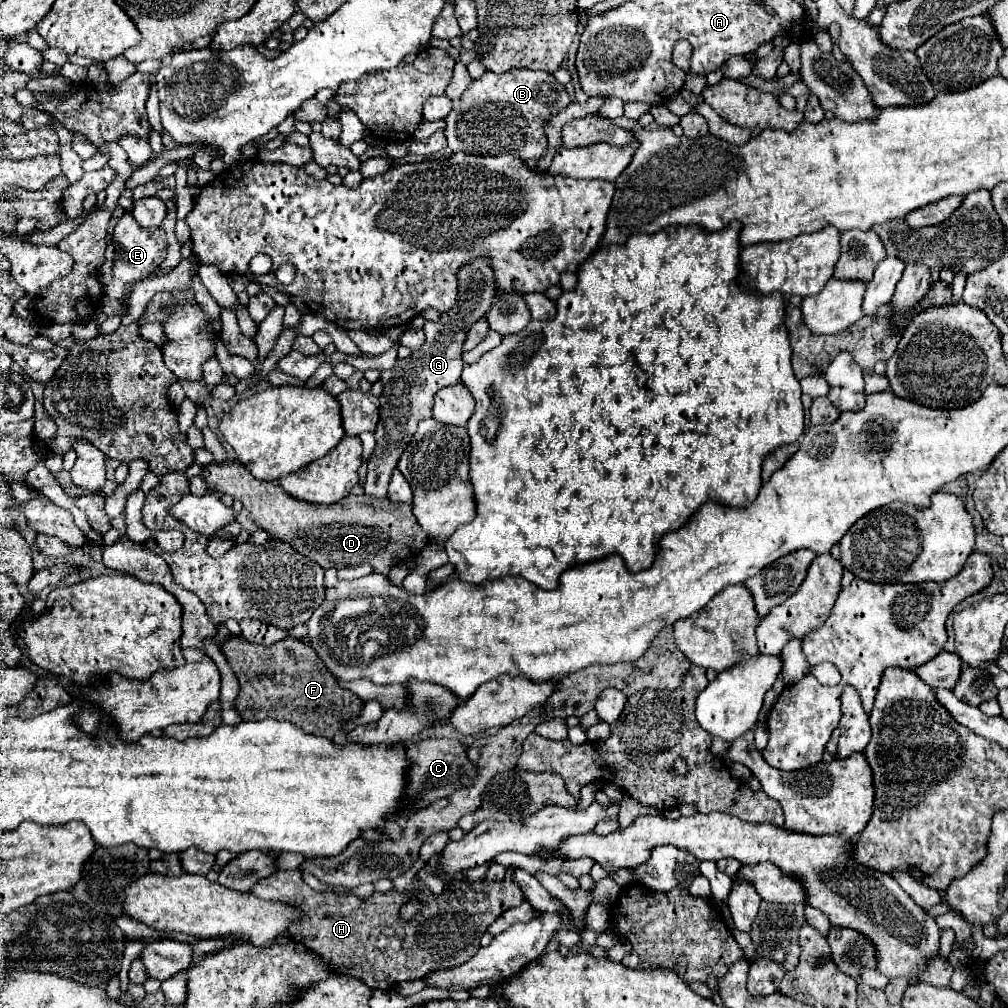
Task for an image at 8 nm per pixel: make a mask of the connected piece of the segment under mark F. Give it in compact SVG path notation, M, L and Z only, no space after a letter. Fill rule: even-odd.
M228 638L222 644L222 654L240 684L234 708L240 712L242 720L290 720L306 734L332 740L342 728L342 722L346 722L346 718L354 718L354 714L362 710L362 700L340 688L336 678L318 662L314 648L298 638L284 638L274 646L252 644L244 638ZM334 706L346 706L346 710L334 710Z

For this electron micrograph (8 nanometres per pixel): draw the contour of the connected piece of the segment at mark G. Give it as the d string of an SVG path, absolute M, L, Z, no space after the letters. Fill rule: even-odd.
M476 258L470 266L462 268L458 274L460 292L458 292L458 304L444 312L436 322L426 322L426 344L416 350L410 358L398 360L396 368L382 370L382 382L384 392L380 396L380 422L374 432L376 436L376 450L368 462L368 476L364 484L364 494L372 498L384 498L388 490L388 482L392 476L392 470L398 464L398 458L406 444L410 442L416 426L424 418L432 418L432 406L434 406L434 394L444 388L460 382L460 372L464 368L462 364L462 344L466 338L468 328L480 320L492 306L492 300L496 296L494 292L494 276L492 268L486 258Z

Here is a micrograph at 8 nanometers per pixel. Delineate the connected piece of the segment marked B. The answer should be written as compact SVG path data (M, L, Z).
M514 68L504 74L484 72L480 78L470 82L470 86L462 94L462 98L454 100L452 110L444 120L446 122L444 134L448 138L448 146L452 148L452 152L462 150L468 154L490 154L490 156L510 152L510 154L518 154L516 158L520 158L524 162L536 162L548 150L548 142L546 142L546 134L544 134L544 126L546 126L548 118L552 114L558 114L560 110L564 110L568 104L570 104L568 92L548 72L534 72L528 68Z

